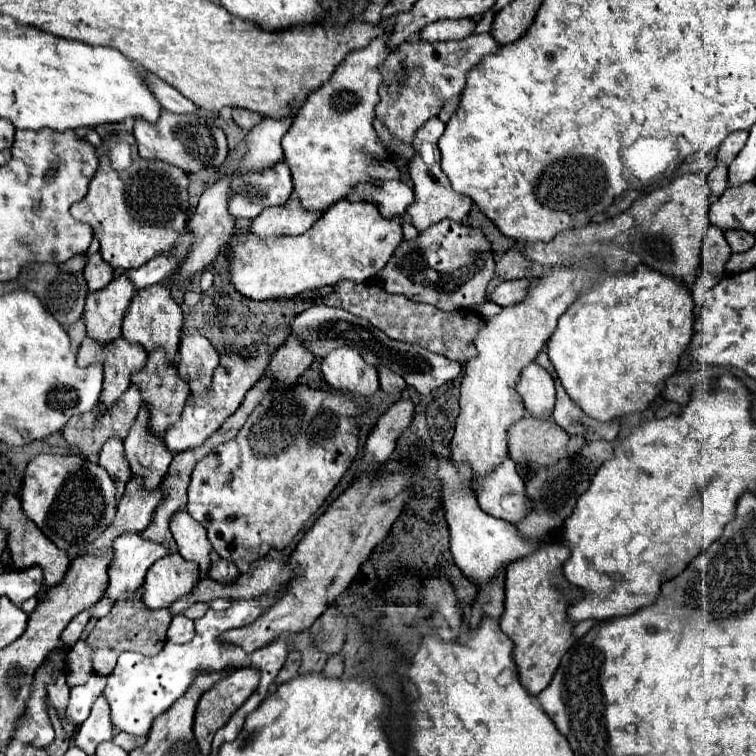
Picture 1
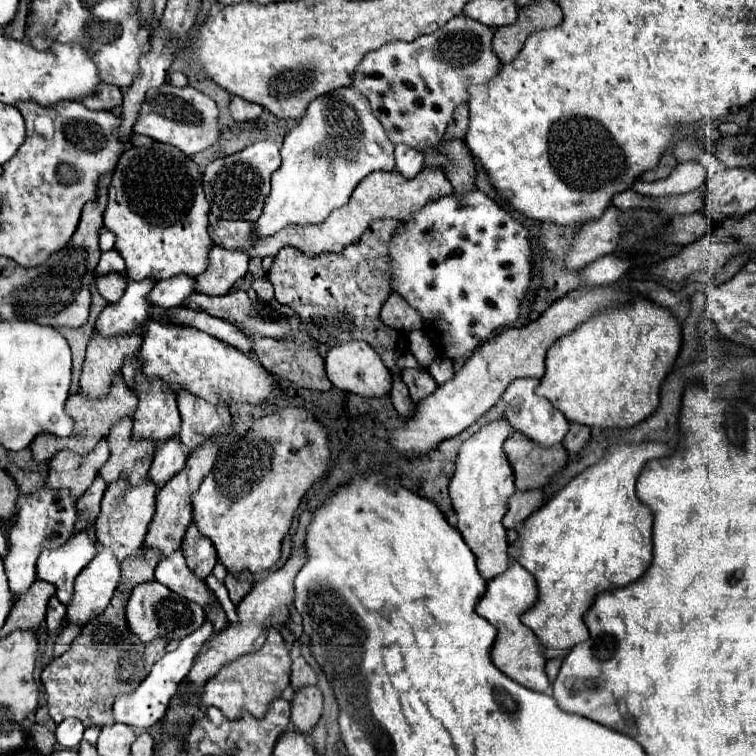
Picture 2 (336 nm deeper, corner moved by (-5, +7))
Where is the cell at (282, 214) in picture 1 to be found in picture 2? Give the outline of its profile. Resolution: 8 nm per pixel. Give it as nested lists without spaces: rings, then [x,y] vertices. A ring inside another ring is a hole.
[[[218,245],[210,251],[208,269],[196,277],[196,291],[206,295],[226,295],[232,285],[246,275],[248,255],[232,253]]]

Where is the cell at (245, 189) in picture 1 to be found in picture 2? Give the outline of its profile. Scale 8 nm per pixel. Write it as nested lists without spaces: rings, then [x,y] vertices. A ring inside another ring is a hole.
[[[272,141],[254,143],[234,155],[218,157],[206,165],[202,187],[210,213],[218,219],[242,219],[256,221],[262,215],[264,199],[270,193],[270,175],[280,167],[280,151]]]

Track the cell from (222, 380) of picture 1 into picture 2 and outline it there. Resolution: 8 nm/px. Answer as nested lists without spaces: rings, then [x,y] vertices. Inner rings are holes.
[[[168,439],[154,451],[154,461],[148,471],[148,479],[162,487],[170,481],[186,463],[186,453],[182,451],[182,443],[178,439]]]

